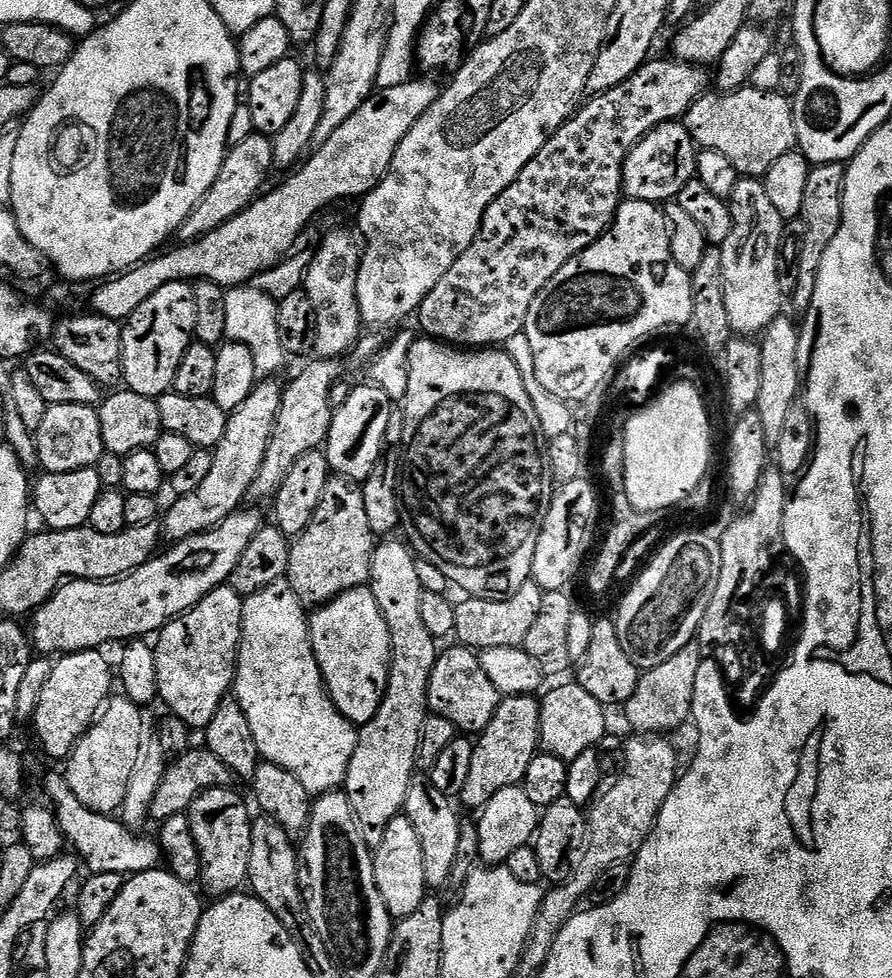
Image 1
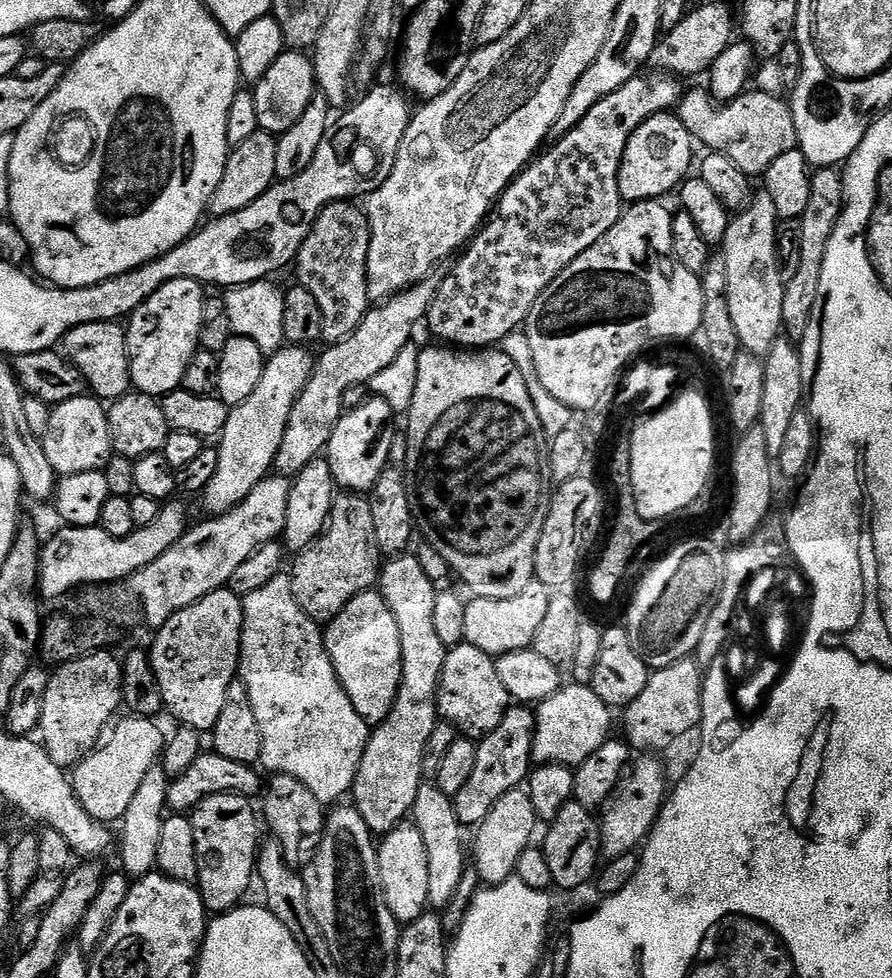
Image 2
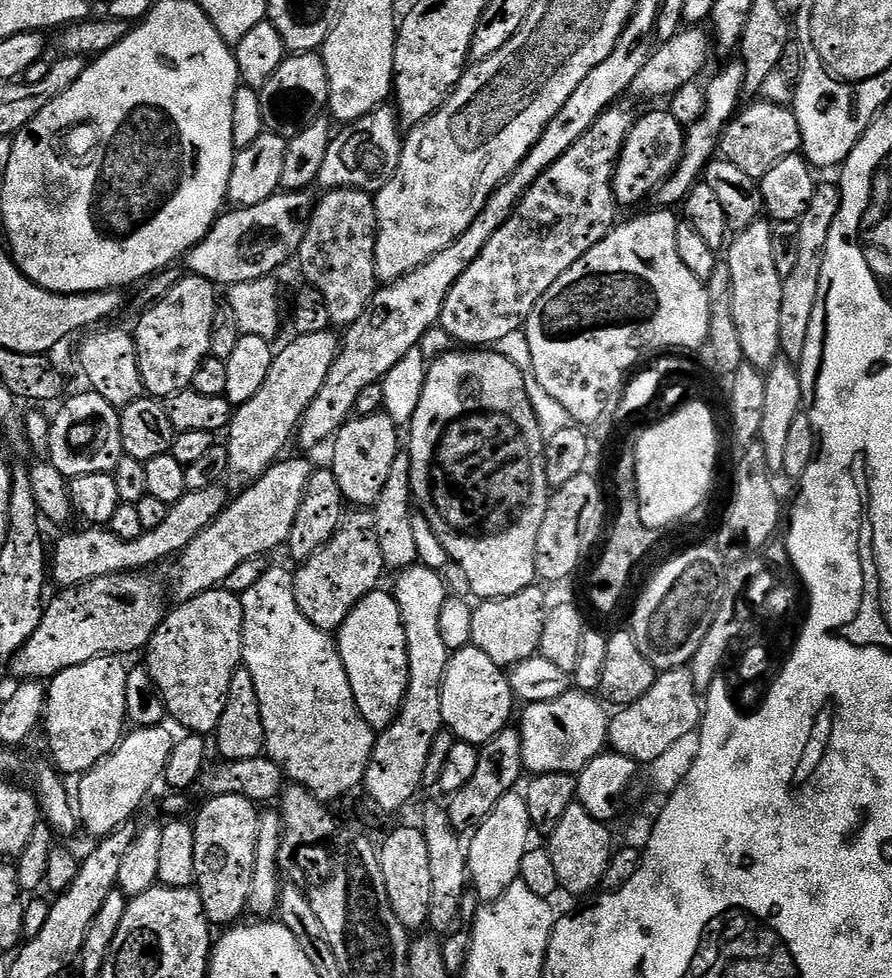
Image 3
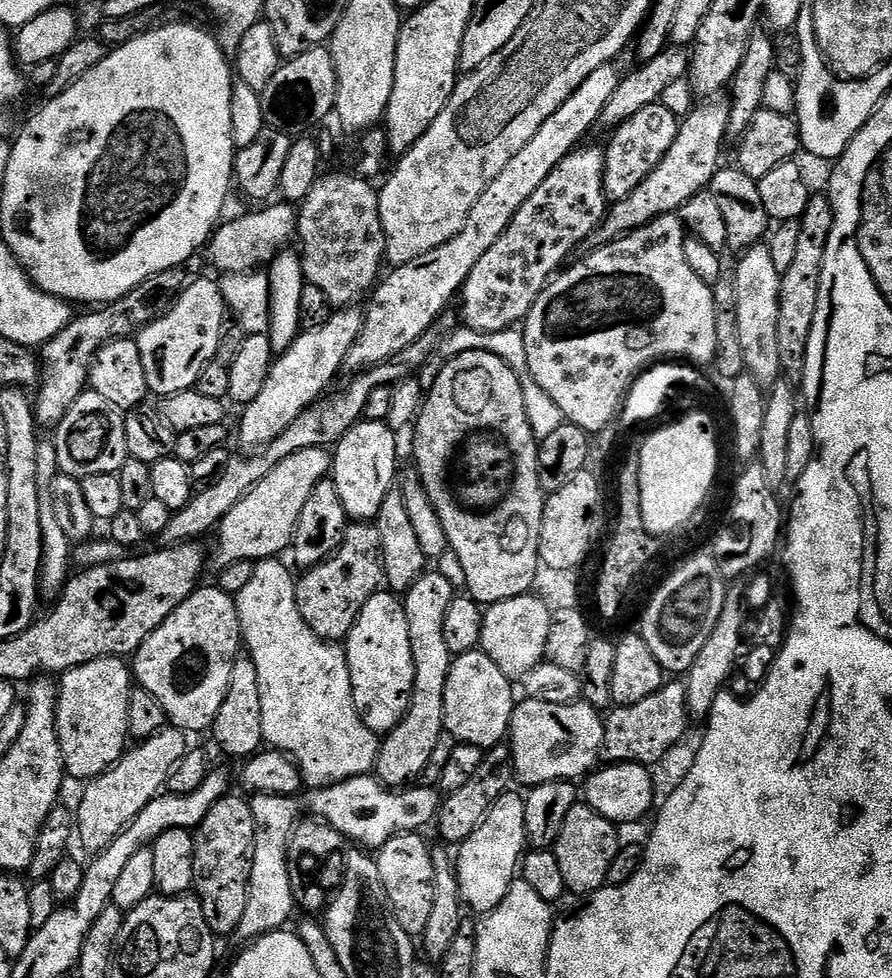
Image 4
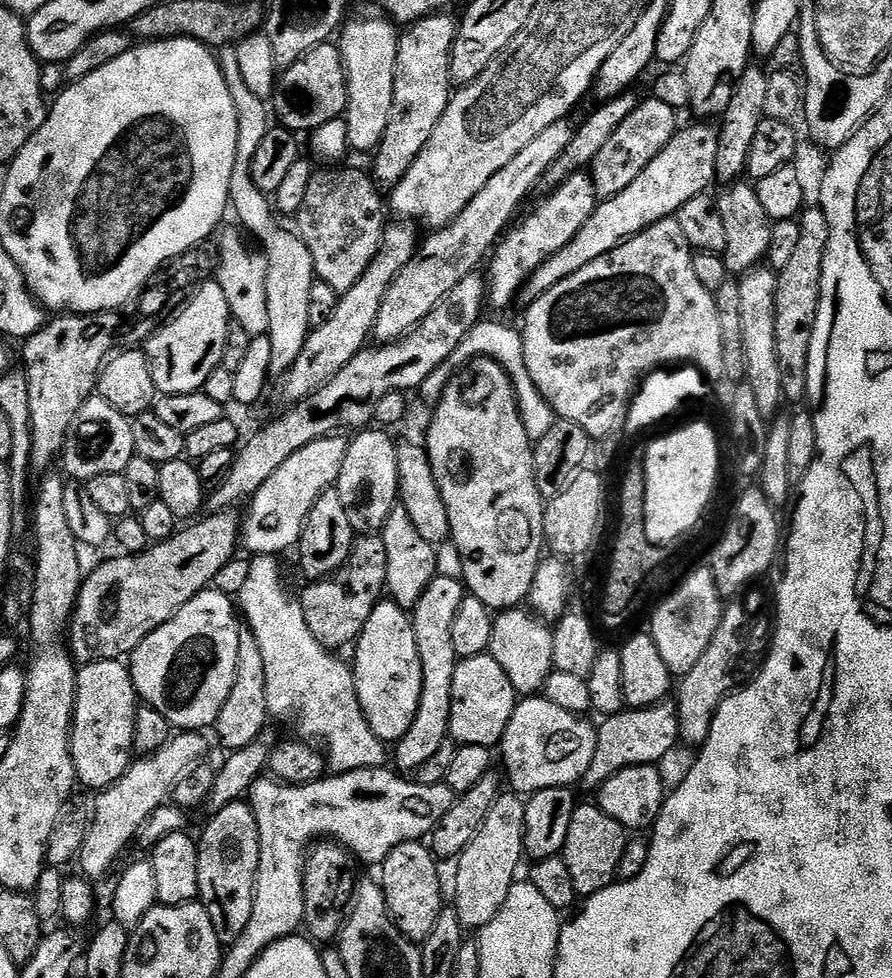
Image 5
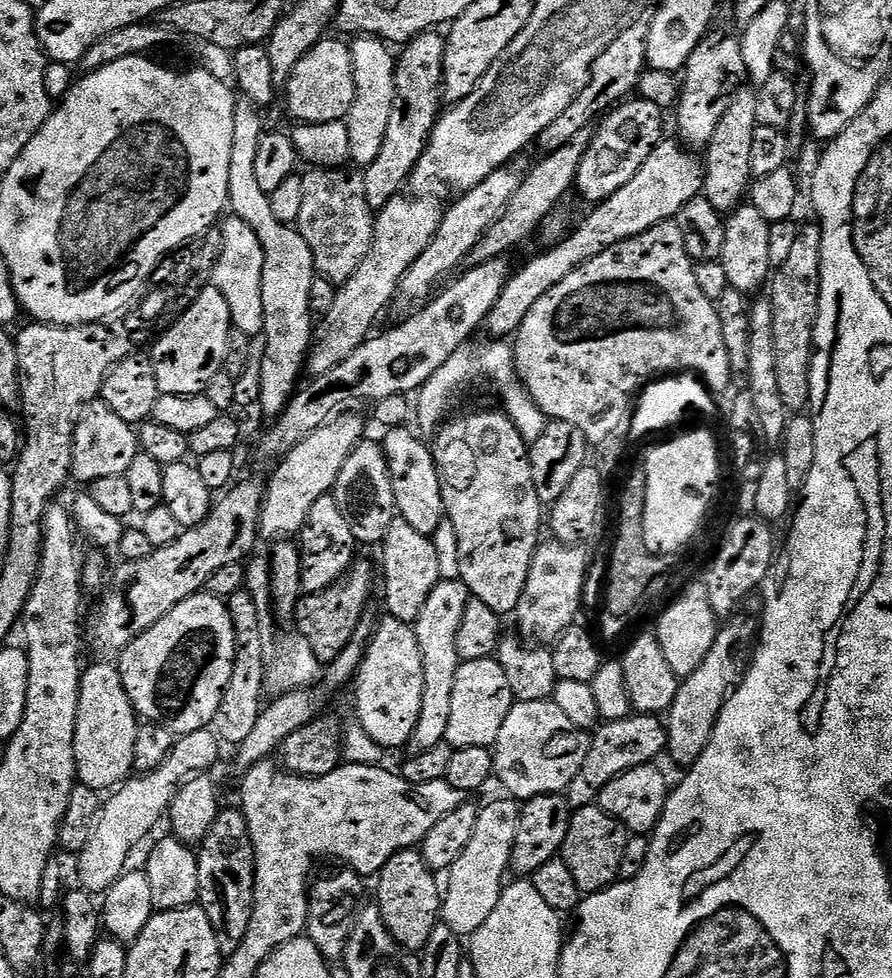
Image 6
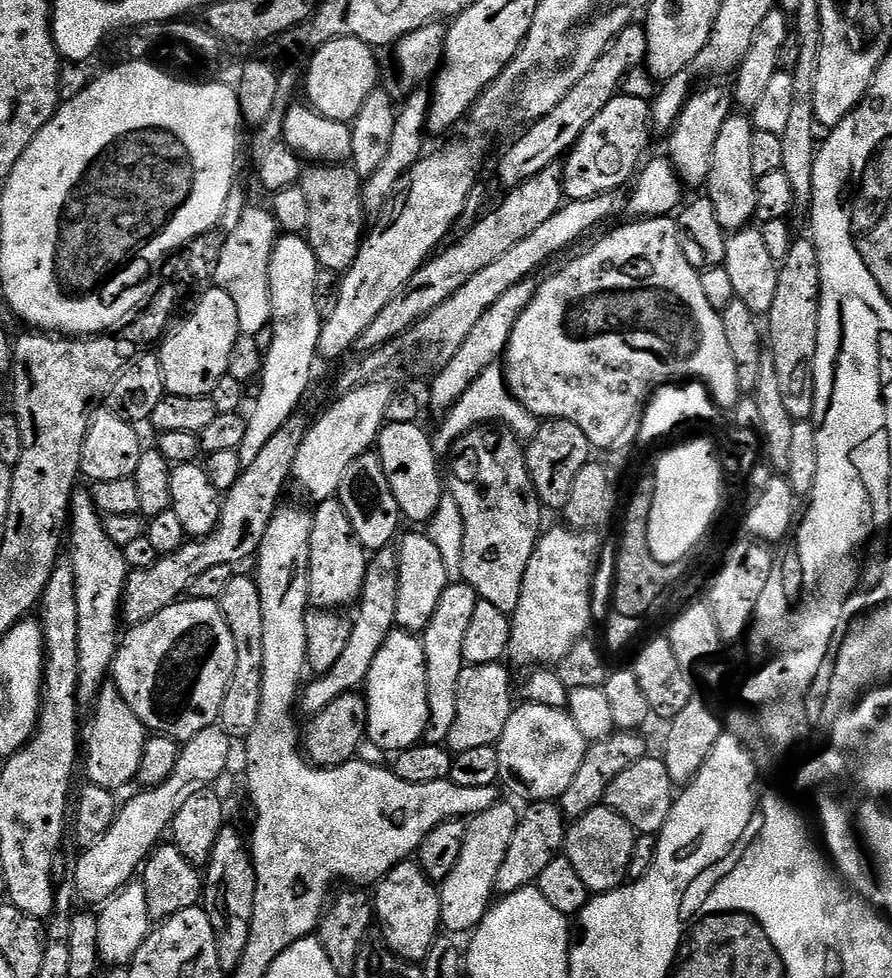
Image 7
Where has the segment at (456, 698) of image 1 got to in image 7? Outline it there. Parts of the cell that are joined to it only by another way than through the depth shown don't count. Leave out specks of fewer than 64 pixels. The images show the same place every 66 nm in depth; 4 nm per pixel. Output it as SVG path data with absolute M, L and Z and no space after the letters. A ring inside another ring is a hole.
M503 663L469 664L462 670L458 678L458 712L454 714L454 726L450 726L446 741L453 753L499 744L514 707L514 684L512 688L512 680L504 667Z

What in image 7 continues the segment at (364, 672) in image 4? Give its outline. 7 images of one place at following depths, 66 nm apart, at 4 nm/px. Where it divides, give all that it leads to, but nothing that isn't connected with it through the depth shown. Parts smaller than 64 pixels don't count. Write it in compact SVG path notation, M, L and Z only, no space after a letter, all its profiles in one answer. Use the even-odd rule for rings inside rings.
M394 630L382 642L366 681L367 739L387 754L412 748L424 740L430 706L426 702L426 654L419 635Z

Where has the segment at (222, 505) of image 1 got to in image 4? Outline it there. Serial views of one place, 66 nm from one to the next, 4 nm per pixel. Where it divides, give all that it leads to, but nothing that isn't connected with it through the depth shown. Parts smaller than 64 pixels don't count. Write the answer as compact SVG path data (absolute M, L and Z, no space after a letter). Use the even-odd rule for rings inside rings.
M359 307L333 311L321 328L301 331L293 344L273 359L258 398L243 405L241 411L244 413L240 416L240 440L248 450L259 450L274 442L298 414L313 407L325 395L323 392L331 386L332 379L342 372L346 354L350 354L350 346L354 346L363 325L364 314Z

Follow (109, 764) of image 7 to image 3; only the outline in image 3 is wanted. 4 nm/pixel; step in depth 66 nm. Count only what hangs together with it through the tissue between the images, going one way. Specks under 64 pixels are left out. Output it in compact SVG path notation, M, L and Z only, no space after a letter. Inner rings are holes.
M120 656L90 658L90 662L82 662L82 666L70 666L70 670L62 670L62 674L52 677L47 685L48 705L44 708L42 736L44 732L48 739L48 752L53 760L51 763L65 777L79 778L89 772L95 764L102 762L102 758L111 754L126 735L126 678L129 665L122 661Z

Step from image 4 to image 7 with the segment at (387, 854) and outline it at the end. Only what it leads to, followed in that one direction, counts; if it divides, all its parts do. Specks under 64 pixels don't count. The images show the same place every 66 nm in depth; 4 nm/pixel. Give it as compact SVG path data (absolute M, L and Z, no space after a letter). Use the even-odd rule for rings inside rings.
M405 862L394 866L382 877L374 888L374 920L377 925L384 927L383 943L396 956L409 962L422 962L426 954L430 954L430 946L441 931L440 923L440 889L433 881L426 878L426 874L415 862Z

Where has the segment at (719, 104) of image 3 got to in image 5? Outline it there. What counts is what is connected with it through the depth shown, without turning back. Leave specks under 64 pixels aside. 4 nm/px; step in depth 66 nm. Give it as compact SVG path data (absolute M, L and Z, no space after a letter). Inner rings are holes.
M692 122L689 128L681 127L672 135L672 141L622 190L622 194L609 196L597 203L594 214L590 214L586 226L578 230L574 242L566 242L558 254L554 254L524 284L518 297L521 305L527 306L537 300L546 290L554 290L558 282L570 278L570 274L578 274L582 266L590 266L602 254L610 254L619 244L625 244L631 236L654 226L654 222L662 222L675 217L676 211L690 198L703 196L716 180L716 158L718 156L717 129L708 122Z

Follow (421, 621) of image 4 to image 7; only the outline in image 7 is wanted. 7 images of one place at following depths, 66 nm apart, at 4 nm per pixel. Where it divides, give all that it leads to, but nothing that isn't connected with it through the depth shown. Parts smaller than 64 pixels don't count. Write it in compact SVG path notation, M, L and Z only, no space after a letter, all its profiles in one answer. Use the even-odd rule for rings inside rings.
M449 582L446 590L442 590L442 598L438 598L438 606L434 616L422 633L422 643L426 654L426 702L430 706L428 725L424 731L424 740L430 744L444 744L450 734L450 726L454 726L454 714L458 712L458 678L464 669L462 641L466 638L466 629L470 626L470 618L474 616L474 606L478 597L470 585L463 582Z

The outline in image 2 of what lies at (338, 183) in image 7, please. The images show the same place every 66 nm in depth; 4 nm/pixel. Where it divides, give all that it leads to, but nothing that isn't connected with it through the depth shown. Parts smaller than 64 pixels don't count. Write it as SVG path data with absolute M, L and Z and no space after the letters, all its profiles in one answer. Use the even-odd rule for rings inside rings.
M339 200L327 204L318 214L306 242L302 242L296 255L294 269L298 284L314 294L321 310L321 334L328 344L338 344L350 338L367 314L368 255L370 254L370 230L368 214L359 203Z

